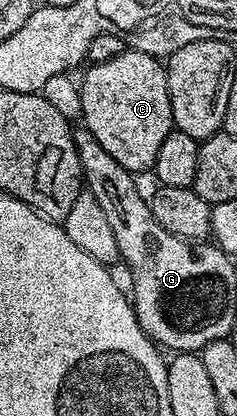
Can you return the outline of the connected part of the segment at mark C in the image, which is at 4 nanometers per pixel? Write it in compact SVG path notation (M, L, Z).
M127 48L121 56L88 65L86 70L79 90L82 125L97 136L101 148L105 148L117 164L132 172L150 171L165 136L173 129L164 63L145 52Z

